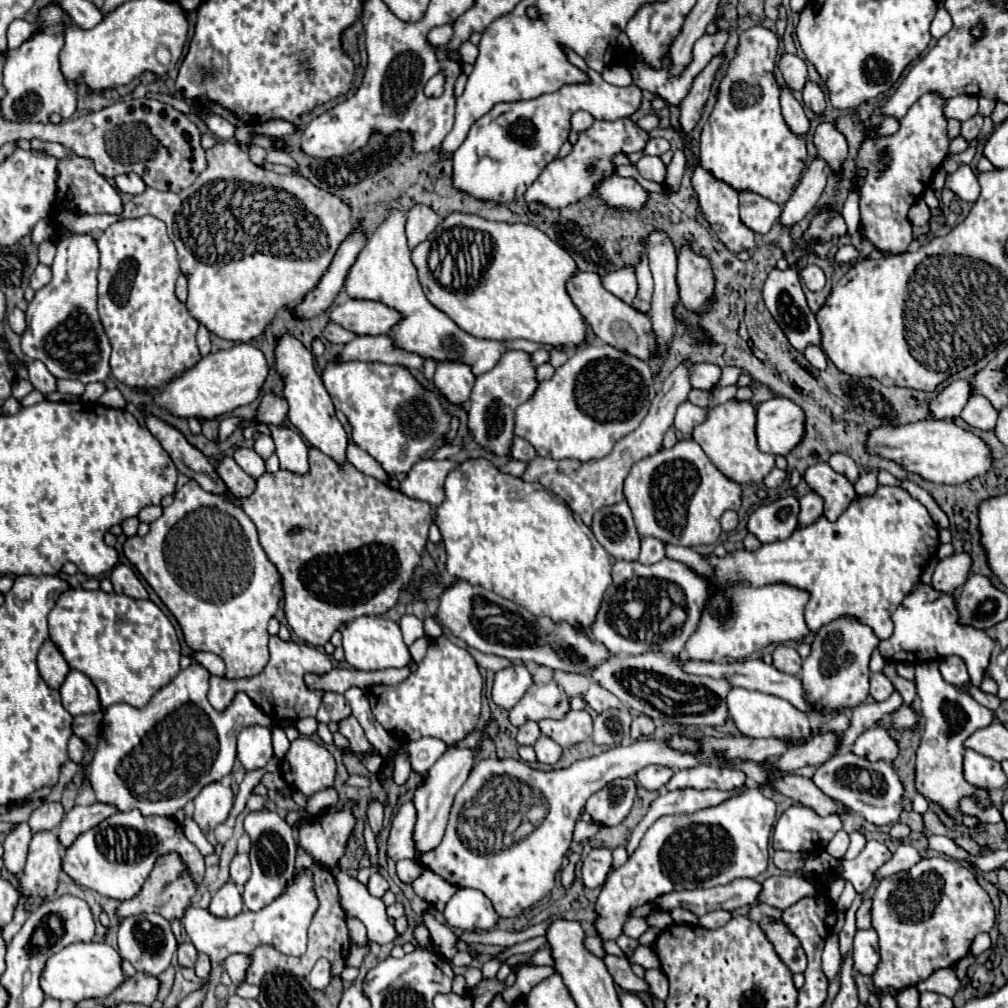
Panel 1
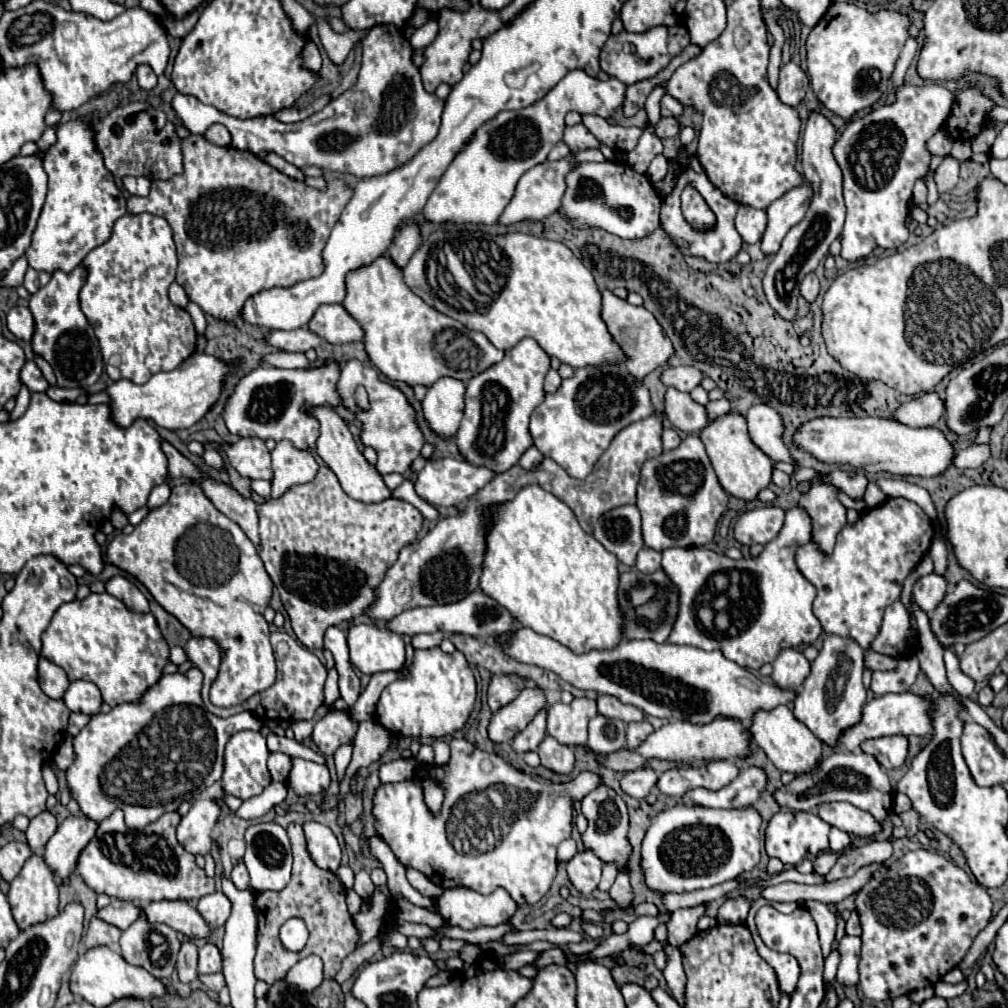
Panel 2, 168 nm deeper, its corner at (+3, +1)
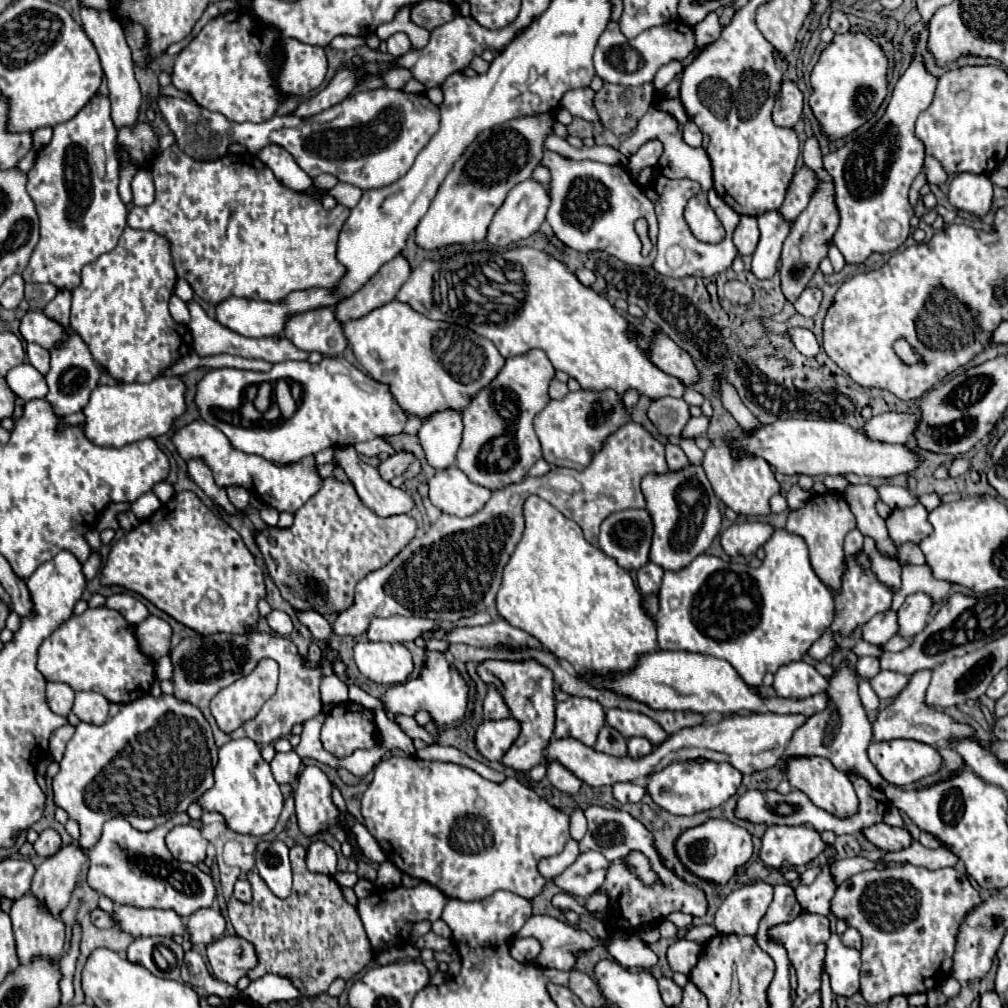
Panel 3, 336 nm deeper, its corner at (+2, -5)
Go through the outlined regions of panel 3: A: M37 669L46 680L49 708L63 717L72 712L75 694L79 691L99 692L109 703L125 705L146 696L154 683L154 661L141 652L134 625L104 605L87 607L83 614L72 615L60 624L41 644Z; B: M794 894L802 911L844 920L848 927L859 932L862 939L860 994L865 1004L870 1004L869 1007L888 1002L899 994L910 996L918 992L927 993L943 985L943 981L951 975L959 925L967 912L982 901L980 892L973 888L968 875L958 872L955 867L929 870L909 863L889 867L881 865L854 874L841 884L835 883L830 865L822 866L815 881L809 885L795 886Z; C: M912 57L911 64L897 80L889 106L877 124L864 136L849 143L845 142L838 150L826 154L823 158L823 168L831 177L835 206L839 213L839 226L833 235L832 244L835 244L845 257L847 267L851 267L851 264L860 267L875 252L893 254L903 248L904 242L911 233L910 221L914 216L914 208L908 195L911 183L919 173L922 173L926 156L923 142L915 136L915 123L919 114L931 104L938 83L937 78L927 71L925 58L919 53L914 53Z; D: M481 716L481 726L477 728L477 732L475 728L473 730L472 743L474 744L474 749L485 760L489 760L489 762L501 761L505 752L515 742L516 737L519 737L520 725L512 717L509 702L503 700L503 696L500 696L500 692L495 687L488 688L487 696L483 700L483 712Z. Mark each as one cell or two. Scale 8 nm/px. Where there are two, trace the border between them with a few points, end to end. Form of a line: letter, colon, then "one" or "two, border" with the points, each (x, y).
A: two, border (46, 683), (51, 681), (66, 683), (76, 692)
B: two, border (838, 884), (829, 902), (830, 915)
C: one
D: two, border (511, 717), (496, 719), (482, 720)

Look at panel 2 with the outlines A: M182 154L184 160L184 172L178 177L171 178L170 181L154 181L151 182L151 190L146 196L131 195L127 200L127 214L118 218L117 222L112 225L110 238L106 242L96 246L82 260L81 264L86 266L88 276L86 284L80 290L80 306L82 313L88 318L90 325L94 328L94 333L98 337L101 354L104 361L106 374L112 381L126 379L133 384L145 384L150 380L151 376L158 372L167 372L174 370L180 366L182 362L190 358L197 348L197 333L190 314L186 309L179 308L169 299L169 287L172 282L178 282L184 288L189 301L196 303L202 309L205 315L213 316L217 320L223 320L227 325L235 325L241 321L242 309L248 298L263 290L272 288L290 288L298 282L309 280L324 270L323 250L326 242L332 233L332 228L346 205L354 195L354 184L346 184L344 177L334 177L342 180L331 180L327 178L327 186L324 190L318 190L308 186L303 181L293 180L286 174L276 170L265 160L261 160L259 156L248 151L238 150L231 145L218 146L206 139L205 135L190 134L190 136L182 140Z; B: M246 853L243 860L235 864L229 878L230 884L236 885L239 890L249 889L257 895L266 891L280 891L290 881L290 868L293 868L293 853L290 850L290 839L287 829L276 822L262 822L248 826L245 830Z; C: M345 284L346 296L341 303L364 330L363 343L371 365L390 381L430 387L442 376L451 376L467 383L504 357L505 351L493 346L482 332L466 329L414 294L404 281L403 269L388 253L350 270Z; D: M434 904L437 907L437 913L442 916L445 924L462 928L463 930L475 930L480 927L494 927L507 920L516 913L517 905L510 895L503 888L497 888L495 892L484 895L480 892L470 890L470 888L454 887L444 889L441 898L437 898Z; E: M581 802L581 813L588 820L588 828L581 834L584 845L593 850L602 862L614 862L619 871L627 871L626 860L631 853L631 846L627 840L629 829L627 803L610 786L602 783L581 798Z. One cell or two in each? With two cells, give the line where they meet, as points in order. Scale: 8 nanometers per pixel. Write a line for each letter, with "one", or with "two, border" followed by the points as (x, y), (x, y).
A: two, border (127, 213), (145, 211), (159, 215), (167, 223), (176, 250), (175, 281)
B: two, border (243, 860), (248, 872), (249, 888)
C: one
D: one
E: one

